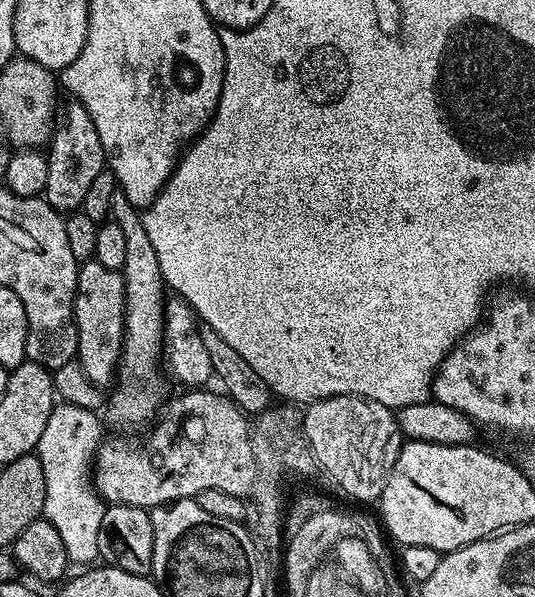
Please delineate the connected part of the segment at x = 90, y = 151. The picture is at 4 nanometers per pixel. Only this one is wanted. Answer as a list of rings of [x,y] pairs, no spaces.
[[[71,102],[64,112],[62,109],[61,119],[49,141],[46,153],[49,182],[45,199],[61,214],[80,211],[93,178],[105,171],[101,138],[97,138],[97,126],[93,126],[93,118],[89,118],[89,110],[85,110],[83,104]]]

